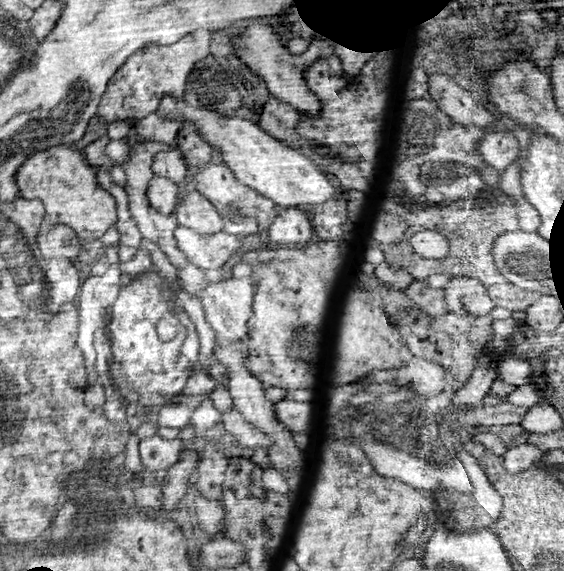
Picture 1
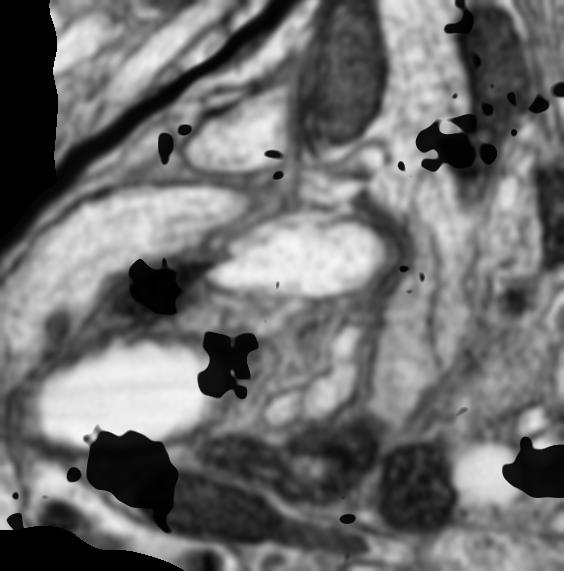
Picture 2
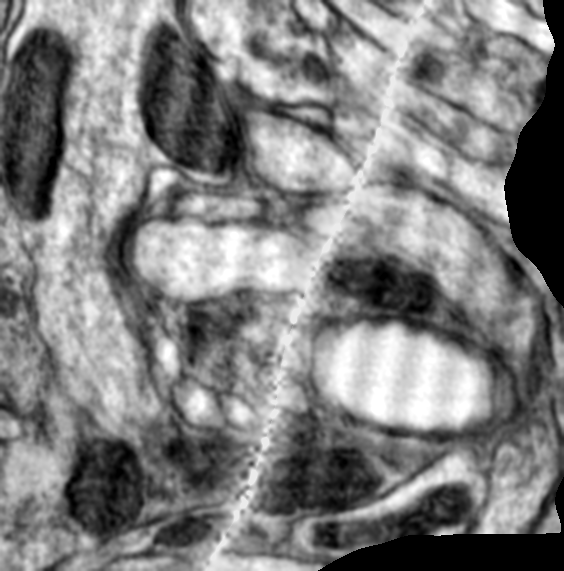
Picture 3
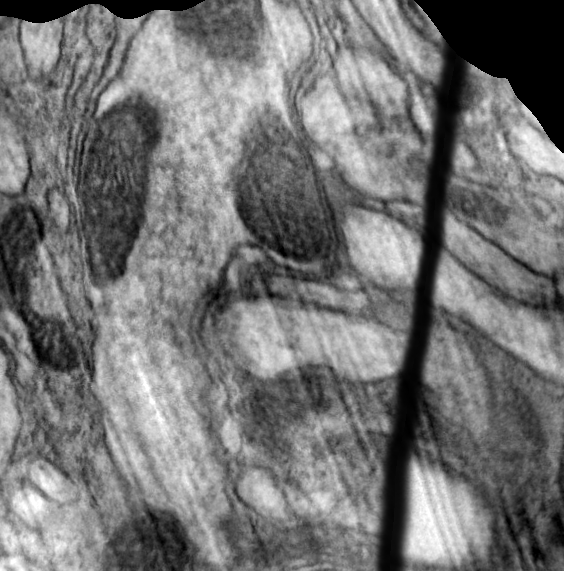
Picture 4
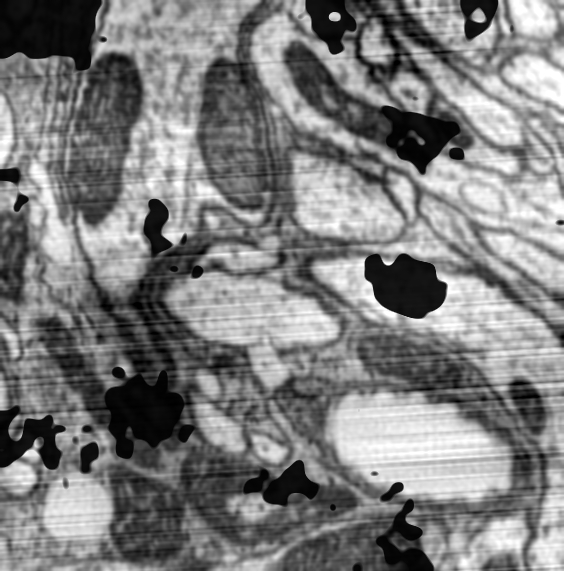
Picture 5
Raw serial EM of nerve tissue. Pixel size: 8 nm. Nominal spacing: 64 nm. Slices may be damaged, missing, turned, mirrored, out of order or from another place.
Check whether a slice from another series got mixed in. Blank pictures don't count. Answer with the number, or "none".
1

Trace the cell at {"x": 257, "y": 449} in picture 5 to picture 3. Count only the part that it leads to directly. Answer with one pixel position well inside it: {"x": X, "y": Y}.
{"x": 239, "y": 414}

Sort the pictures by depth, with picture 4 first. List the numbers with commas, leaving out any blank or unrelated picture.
4, 3, 2, 5

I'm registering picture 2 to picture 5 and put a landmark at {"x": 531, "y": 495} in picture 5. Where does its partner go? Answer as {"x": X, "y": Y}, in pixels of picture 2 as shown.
{"x": 19, "y": 434}

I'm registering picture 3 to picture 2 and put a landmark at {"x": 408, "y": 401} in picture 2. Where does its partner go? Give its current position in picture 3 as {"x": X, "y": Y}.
{"x": 108, "y": 397}

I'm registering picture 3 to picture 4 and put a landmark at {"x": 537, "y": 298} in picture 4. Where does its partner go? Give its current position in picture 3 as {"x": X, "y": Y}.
{"x": 504, "y": 157}

